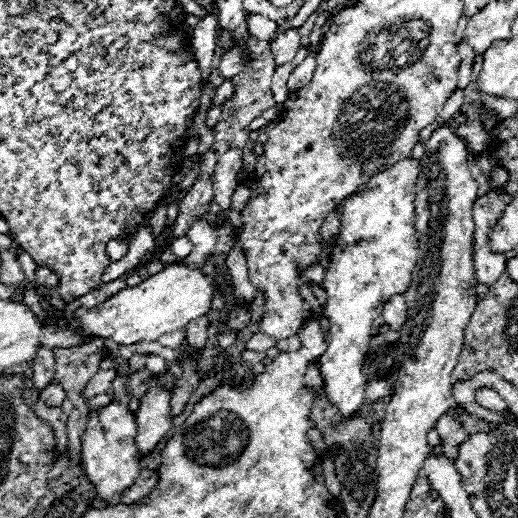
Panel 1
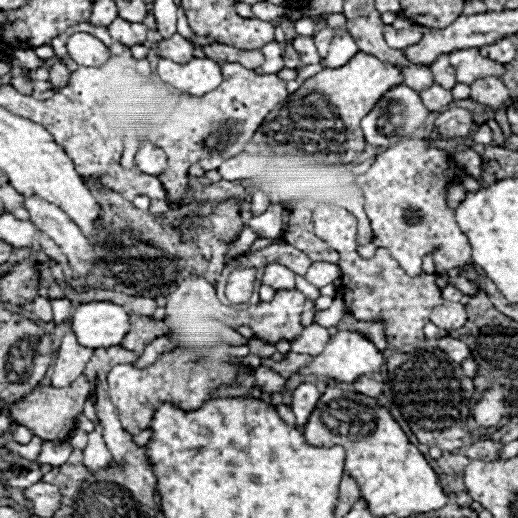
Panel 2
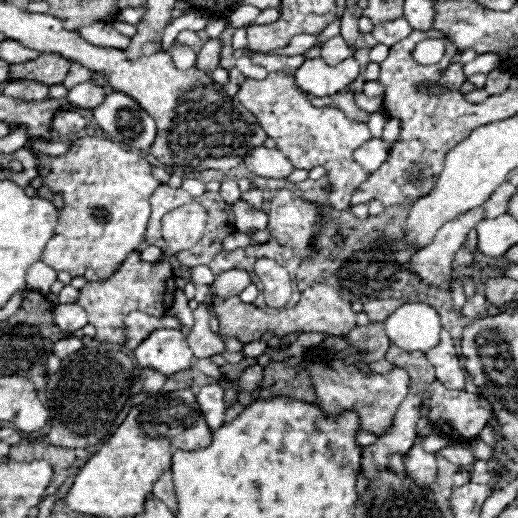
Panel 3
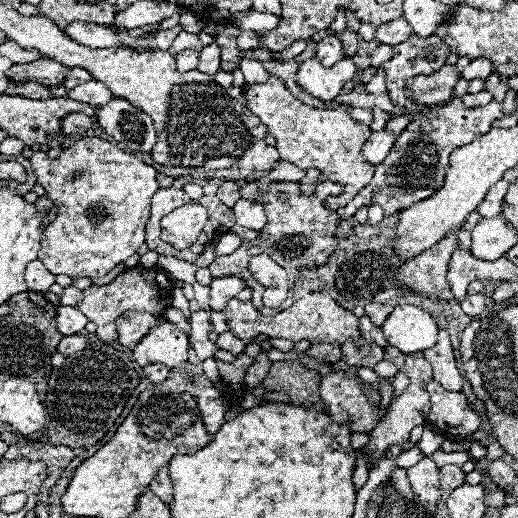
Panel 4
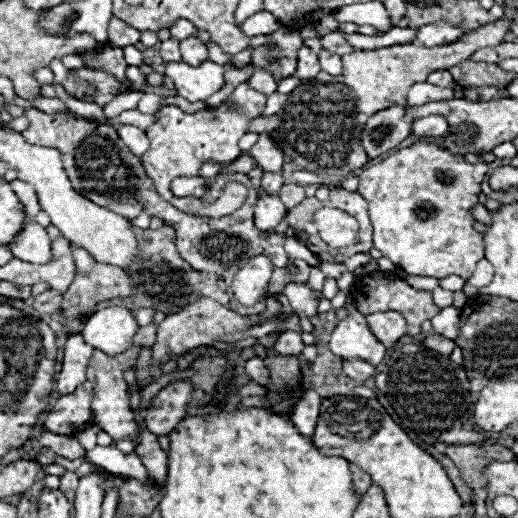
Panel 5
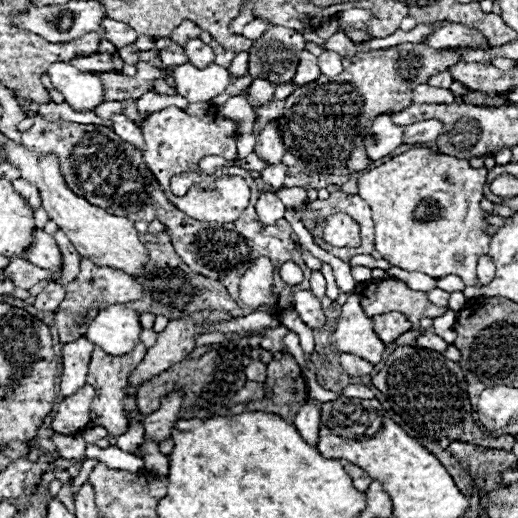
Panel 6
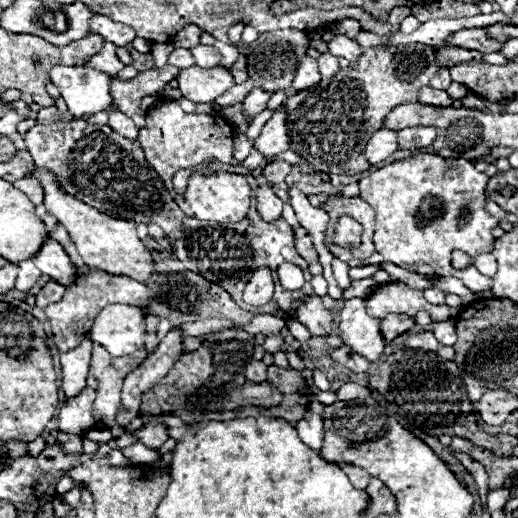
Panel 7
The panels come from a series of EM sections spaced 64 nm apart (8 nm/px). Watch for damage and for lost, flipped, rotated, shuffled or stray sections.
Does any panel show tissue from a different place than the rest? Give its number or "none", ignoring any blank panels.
1

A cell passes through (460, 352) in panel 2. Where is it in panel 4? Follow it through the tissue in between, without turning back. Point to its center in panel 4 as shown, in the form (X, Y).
(70, 345)

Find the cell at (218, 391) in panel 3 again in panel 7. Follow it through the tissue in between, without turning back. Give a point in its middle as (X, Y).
(311, 429)

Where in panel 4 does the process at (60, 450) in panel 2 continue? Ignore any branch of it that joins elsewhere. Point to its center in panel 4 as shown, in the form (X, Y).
(457, 459)

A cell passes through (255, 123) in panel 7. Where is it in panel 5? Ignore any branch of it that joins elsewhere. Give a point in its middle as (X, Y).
(277, 100)

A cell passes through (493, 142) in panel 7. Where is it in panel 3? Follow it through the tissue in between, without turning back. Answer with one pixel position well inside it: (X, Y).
(36, 117)

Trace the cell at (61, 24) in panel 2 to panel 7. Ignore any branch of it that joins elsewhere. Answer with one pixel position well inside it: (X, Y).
(11, 62)

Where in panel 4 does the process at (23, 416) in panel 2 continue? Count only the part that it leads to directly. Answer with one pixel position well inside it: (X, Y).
(448, 412)

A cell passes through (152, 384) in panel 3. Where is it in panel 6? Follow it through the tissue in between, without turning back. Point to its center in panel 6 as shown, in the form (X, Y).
(359, 368)

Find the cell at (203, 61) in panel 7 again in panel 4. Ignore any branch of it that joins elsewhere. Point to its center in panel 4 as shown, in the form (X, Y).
(329, 51)

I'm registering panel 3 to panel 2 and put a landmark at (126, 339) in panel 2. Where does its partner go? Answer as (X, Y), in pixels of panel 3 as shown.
(391, 339)

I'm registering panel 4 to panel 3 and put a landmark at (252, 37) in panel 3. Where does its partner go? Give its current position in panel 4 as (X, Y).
(252, 37)

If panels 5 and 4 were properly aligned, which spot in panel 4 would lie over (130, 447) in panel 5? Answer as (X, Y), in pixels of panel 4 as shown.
(387, 447)

